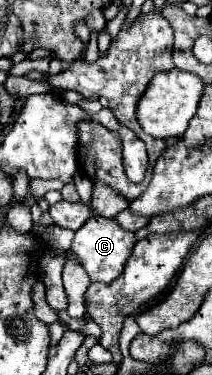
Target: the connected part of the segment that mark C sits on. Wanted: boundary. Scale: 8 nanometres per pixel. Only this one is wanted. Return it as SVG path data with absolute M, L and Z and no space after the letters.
M95 216L95 218L89 218L75 232L75 238L73 238L73 244L71 244L71 252L75 252L77 260L85 268L87 276L91 278L91 282L111 284L115 278L121 276L123 266L125 266L133 246L135 246L135 234L133 232L125 232L123 228L119 228L119 224L113 218Z

